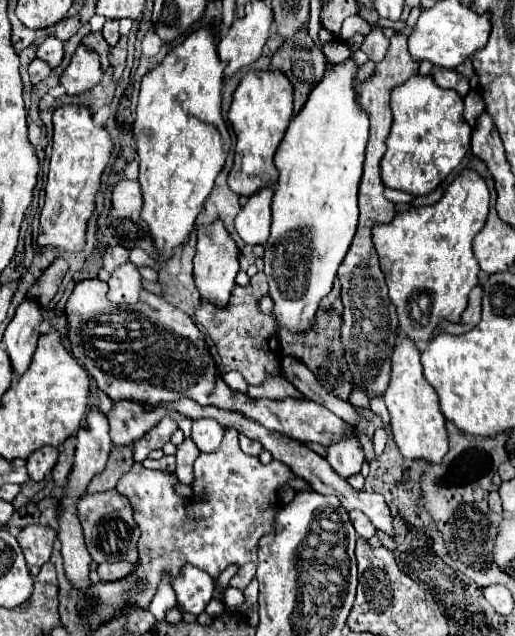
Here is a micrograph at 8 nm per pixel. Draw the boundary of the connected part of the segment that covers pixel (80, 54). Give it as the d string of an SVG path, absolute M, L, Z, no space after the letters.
M78 45L76 53L72 55L70 65L60 77L60 83L64 85L68 95L80 95L88 89L92 89L96 83L102 79L102 69L100 69L100 57L96 51Z

